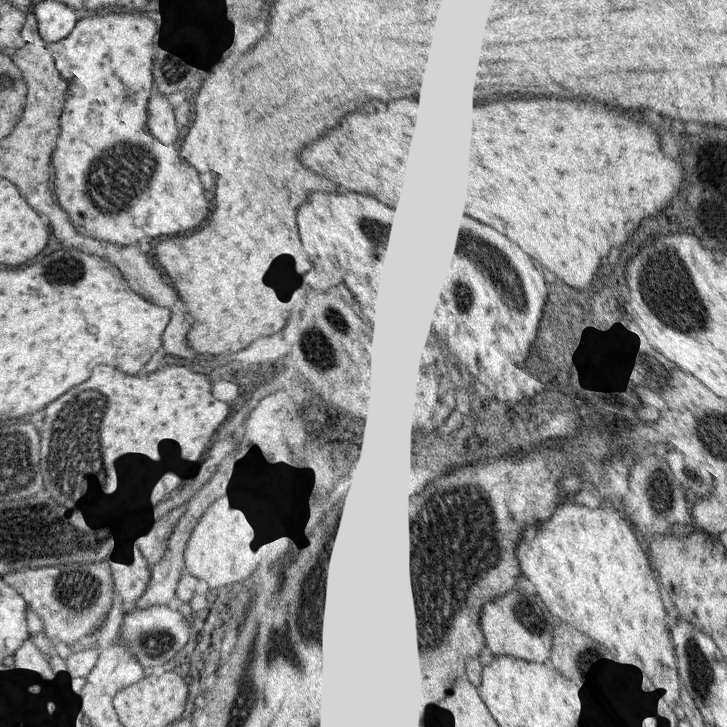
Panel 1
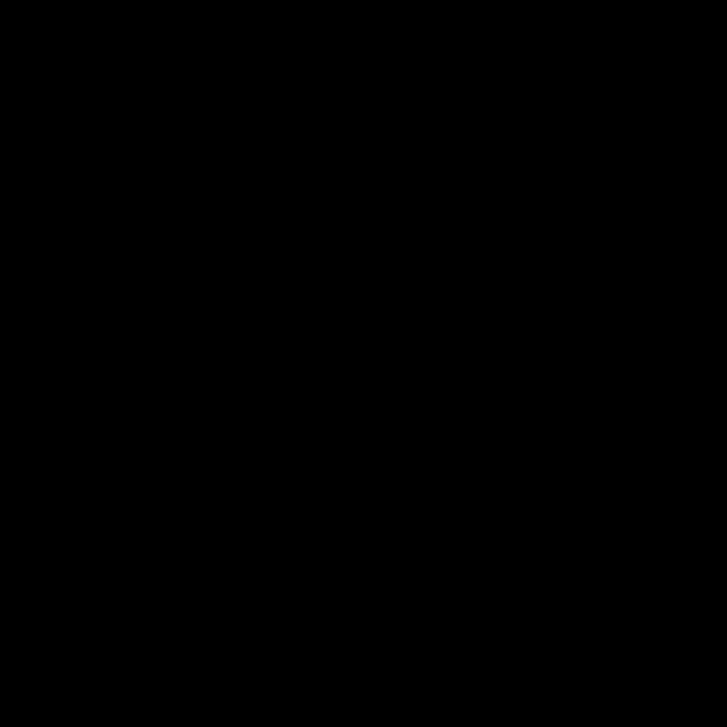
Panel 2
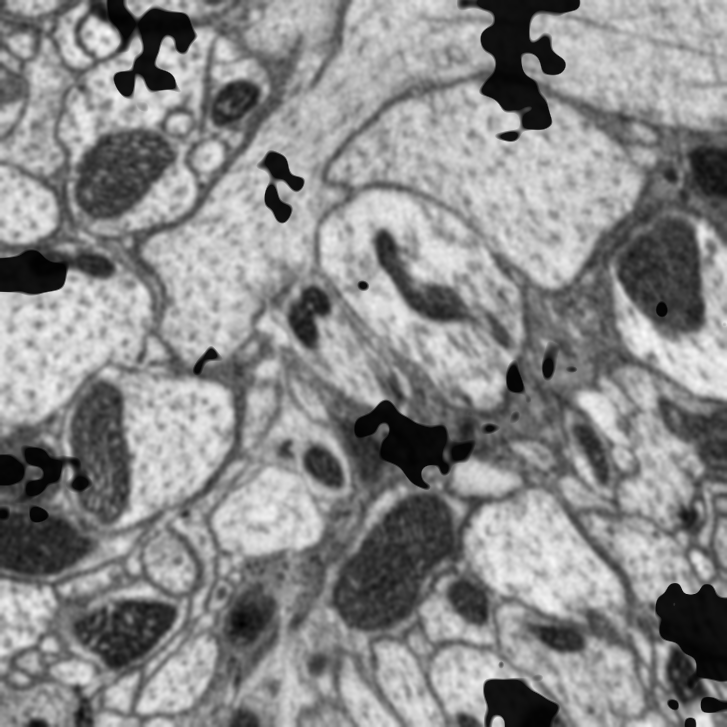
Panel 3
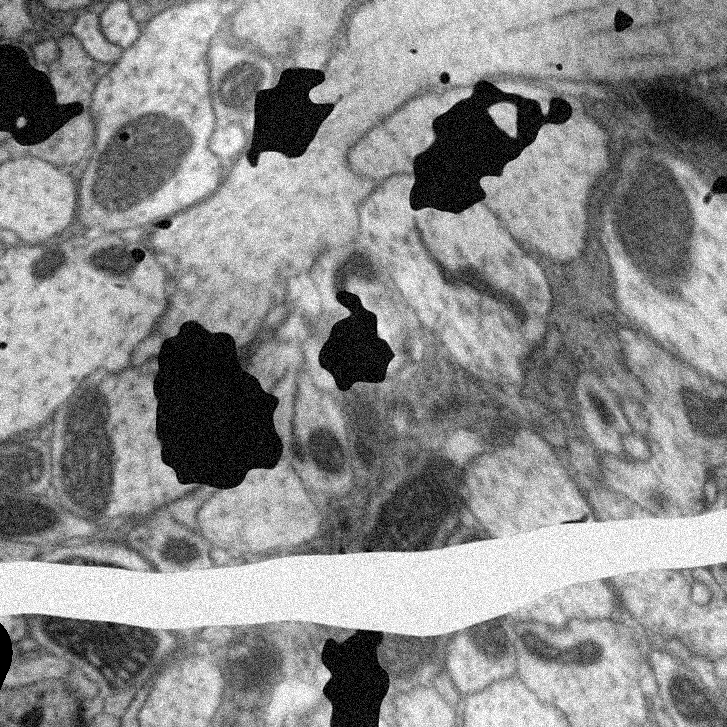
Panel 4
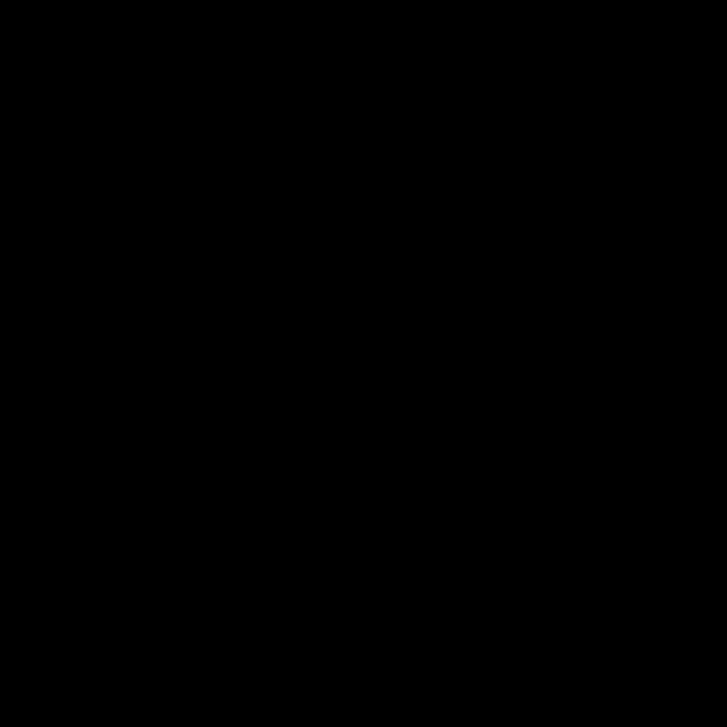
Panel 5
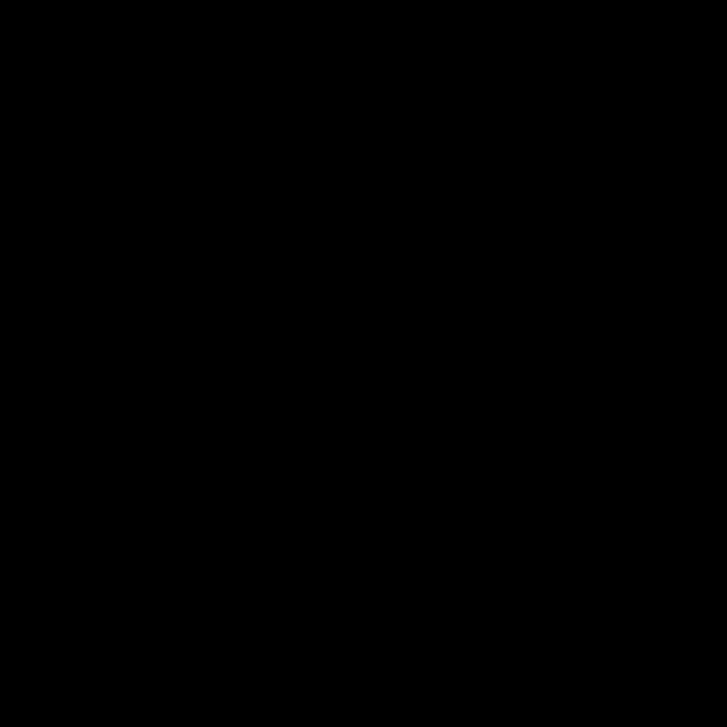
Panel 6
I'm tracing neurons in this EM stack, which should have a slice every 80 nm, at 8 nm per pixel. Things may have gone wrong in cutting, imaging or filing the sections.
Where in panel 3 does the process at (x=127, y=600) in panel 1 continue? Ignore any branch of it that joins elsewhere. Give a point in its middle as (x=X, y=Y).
(x=164, y=557)

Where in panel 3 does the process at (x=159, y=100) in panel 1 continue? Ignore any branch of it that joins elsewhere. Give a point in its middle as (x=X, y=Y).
(x=208, y=159)

